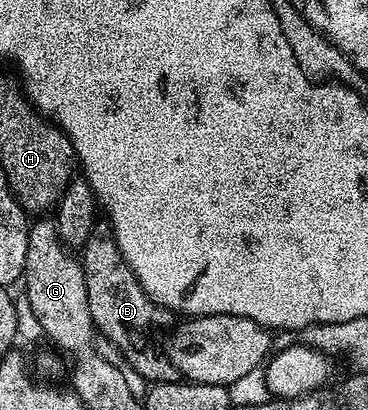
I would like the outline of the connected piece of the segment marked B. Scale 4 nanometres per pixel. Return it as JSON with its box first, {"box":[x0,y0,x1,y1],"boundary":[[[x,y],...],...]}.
{"box":[81,220,180,383],"boundary":[[[96,220],[89,239],[85,239],[83,244],[81,260],[85,275],[85,291],[89,291],[89,315],[93,319],[98,336],[108,337],[112,347],[127,360],[126,368],[132,374],[135,372],[137,376],[144,377],[147,383],[173,383],[180,380],[179,373],[171,366],[171,361],[165,352],[165,333],[163,337],[163,328],[170,323],[171,317],[173,318],[172,310],[164,309],[143,290],[129,263],[125,263],[121,255],[121,247],[117,247],[117,239],[111,230],[110,221]]]}

